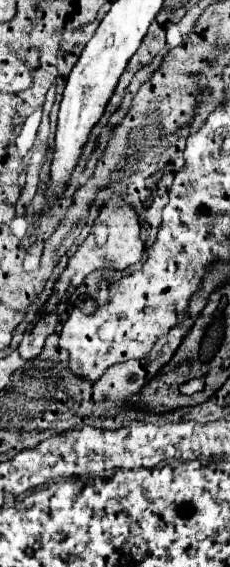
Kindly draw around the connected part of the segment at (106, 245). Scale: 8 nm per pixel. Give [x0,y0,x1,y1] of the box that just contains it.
[67,196,143,276]

